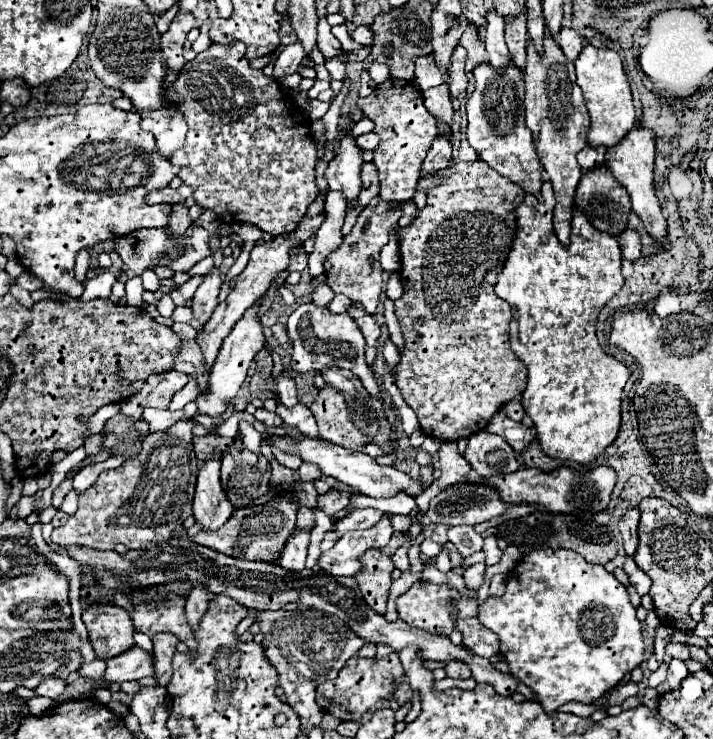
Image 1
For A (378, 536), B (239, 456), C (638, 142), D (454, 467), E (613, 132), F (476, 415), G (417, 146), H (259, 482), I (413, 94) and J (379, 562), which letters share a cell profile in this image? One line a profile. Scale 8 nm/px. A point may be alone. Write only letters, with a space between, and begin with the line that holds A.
A
B H
C
D
E
F
G I
J

